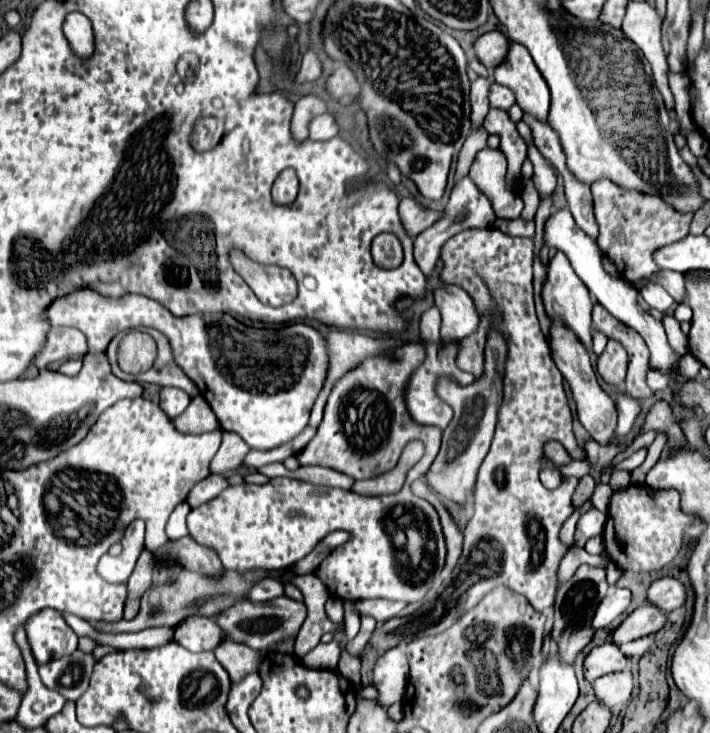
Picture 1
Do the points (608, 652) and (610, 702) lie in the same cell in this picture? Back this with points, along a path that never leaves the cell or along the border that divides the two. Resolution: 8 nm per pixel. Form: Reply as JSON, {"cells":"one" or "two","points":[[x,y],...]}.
{"cells":"two","points":[[592,683],[595,682],[595,680],[598,680],[599,678],[605,677],[607,674],[622,672],[629,668]]}

